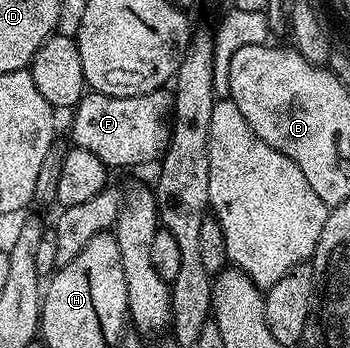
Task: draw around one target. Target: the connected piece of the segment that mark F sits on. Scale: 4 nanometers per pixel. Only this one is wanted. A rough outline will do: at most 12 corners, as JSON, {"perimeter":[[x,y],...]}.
{"perimeter":[[85,91],[71,143],[109,169],[155,161],[172,97]]}

